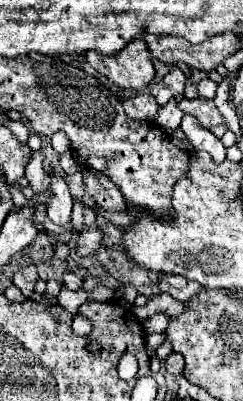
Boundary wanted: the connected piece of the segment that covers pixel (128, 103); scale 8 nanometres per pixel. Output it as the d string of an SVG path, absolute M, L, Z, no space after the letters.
M139 93L133 99L125 99L123 107L125 107L127 115L133 119L151 119L153 121L159 111L157 101L153 99L153 95L147 95L147 93Z

